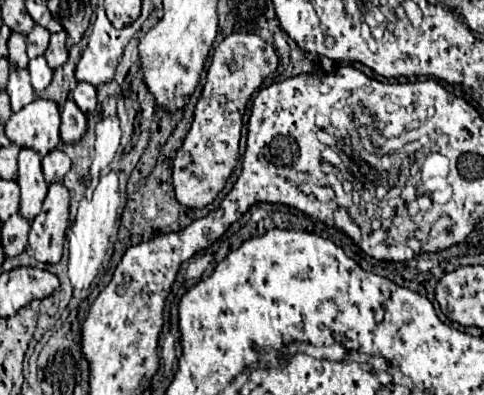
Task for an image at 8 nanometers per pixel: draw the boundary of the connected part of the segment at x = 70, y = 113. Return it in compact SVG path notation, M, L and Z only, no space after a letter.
M66 100L66 104L60 110L62 114L62 126L60 126L60 138L64 144L76 144L86 132L86 114L78 110L76 102Z

